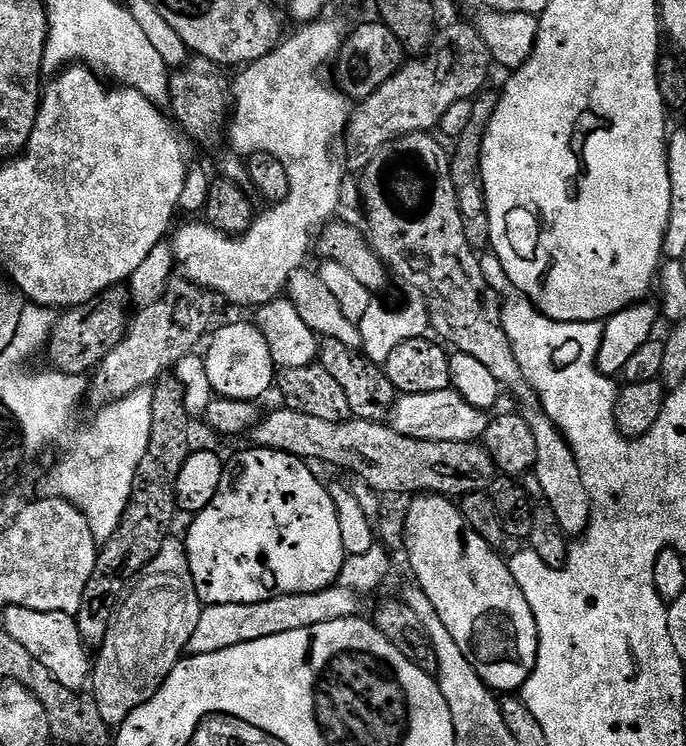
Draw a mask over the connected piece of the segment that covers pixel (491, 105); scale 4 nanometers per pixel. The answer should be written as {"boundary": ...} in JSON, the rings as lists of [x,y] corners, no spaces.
{"boundary":[[[485,90],[472,100],[470,123],[460,136],[455,137],[456,149],[451,149],[452,181],[458,194],[458,210],[462,214],[462,230],[466,230],[466,242],[470,242],[473,250],[484,250],[491,245],[490,218],[486,206],[486,194],[482,182],[482,146],[484,135],[490,126],[490,118],[494,118],[494,110],[500,101],[500,92]]]}

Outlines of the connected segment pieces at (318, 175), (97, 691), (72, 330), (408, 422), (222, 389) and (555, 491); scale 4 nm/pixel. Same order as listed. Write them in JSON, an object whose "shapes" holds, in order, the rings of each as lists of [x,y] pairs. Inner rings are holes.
{"shapes":[[[[324,19],[305,23],[301,32],[294,33],[292,37],[289,35],[273,52],[247,65],[241,71],[244,73],[234,80],[234,111],[226,128],[226,140],[232,143],[231,151],[244,158],[253,156],[255,152],[274,154],[274,158],[286,166],[286,174],[290,174],[290,194],[281,204],[271,205],[267,209],[269,212],[257,215],[250,230],[241,236],[227,236],[211,228],[207,222],[199,222],[182,225],[176,237],[170,240],[183,279],[197,284],[209,294],[220,295],[222,299],[241,304],[249,310],[270,303],[287,289],[288,280],[305,267],[308,251],[311,248],[313,251],[314,241],[340,208],[340,187],[344,184],[345,169],[336,165],[332,157],[332,143],[336,136],[345,135],[354,108],[339,87],[331,83],[328,85],[320,77],[324,64],[331,65],[337,59],[346,39],[346,31],[338,21]]],[[[170,538],[162,542],[162,550],[158,550],[156,557],[140,571],[139,576],[121,599],[116,616],[110,622],[110,630],[94,656],[90,695],[107,724],[110,726],[123,724],[127,716],[139,712],[140,707],[148,703],[163,687],[165,678],[188,652],[188,643],[198,626],[201,607],[202,601],[194,586],[194,578],[190,574],[188,551],[184,549],[183,539]]],[[[117,286],[108,288],[101,296],[96,296],[87,304],[80,304],[77,308],[67,309],[57,324],[53,323],[46,345],[48,360],[57,372],[64,372],[68,376],[83,377],[84,372],[91,373],[122,342],[128,332],[130,323],[130,297],[127,287]]],[[[451,387],[434,394],[400,396],[390,413],[390,427],[398,434],[430,442],[476,442],[488,429],[490,416],[478,406],[472,406]]],[[[252,322],[224,324],[218,328],[211,333],[212,341],[211,336],[207,341],[208,357],[204,360],[204,372],[208,375],[209,386],[213,388],[216,396],[260,402],[268,391],[273,391],[278,375],[276,363],[270,354],[270,346],[266,346],[266,338],[262,338],[262,334]]],[[[543,411],[527,413],[526,419],[530,430],[534,432],[534,447],[538,449],[534,477],[540,492],[544,495],[543,503],[554,510],[554,518],[558,518],[558,526],[564,531],[565,537],[580,538],[588,529],[588,519],[592,503],[588,498],[588,491],[582,482],[582,474],[578,470],[578,462],[572,453],[563,434],[559,432],[548,416]]]]}

